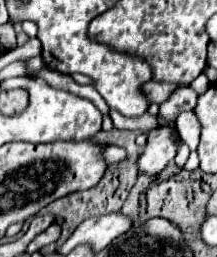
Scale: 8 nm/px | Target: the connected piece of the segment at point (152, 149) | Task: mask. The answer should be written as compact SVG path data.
M169 125L149 131L145 153L137 161L139 171L145 175L157 175L159 171L163 171L167 163L173 161L173 157L177 155L179 143L181 143L179 135Z

